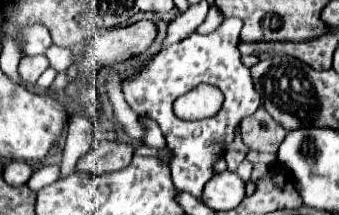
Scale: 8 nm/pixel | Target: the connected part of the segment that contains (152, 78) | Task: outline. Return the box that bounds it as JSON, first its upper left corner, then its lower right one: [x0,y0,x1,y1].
[123,18,261,198]

